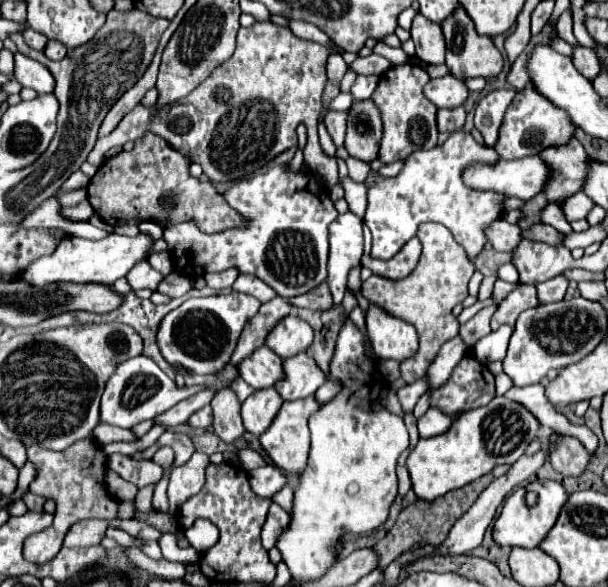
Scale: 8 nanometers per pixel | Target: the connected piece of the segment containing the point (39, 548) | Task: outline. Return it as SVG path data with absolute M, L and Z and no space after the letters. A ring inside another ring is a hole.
M81 440L69 446L63 452L45 450L41 446L27 448L29 462L35 466L37 474L31 482L29 490L43 498L51 498L57 504L55 520L49 530L33 534L25 540L23 554L29 562L47 562L51 560L63 546L63 538L71 524L85 520L85 518L115 518L117 516L117 500L107 492L105 486L105 472L107 472L107 454L103 452L101 444L91 440Z

